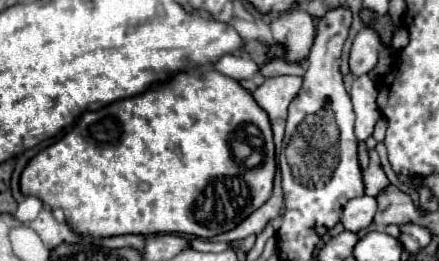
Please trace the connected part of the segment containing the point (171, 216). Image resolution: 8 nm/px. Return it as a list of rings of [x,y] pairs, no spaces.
[[[206,69],[206,71],[196,71],[196,73],[178,73],[174,79],[168,83],[162,83],[158,87],[148,89],[142,95],[128,97],[114,101],[106,105],[100,111],[88,111],[84,113],[78,123],[68,131],[60,141],[54,145],[46,147],[40,151],[24,169],[20,177],[20,189],[24,195],[36,195],[42,199],[46,205],[52,209],[60,207],[66,213],[66,223],[80,235],[94,235],[94,237],[114,237],[114,235],[126,235],[126,233],[136,233],[136,235],[152,235],[152,233],[180,233],[180,235],[194,235],[202,239],[210,239],[214,235],[220,235],[224,231],[234,229],[240,221],[250,217],[256,209],[260,209],[272,195],[272,185],[274,185],[274,175],[276,175],[276,153],[274,153],[274,141],[272,141],[272,127],[270,119],[260,109],[260,105],[254,101],[252,93],[246,91],[236,79],[230,79],[216,69]]]

